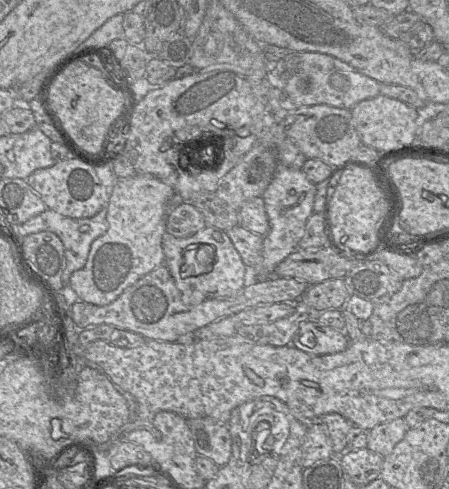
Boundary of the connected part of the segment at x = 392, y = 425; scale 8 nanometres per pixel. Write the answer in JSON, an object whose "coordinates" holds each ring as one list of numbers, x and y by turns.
{"coordinates":[[404,418,377,425,369,431,367,448,385,458,393,452,409,429]]}

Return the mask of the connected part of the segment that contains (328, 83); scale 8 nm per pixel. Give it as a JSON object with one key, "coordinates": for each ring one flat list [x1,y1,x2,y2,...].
{"coordinates":[[318,52,290,53,267,73,272,86,272,109,292,112,318,104,351,109,357,103,380,94,380,83,355,70,342,60]]}

